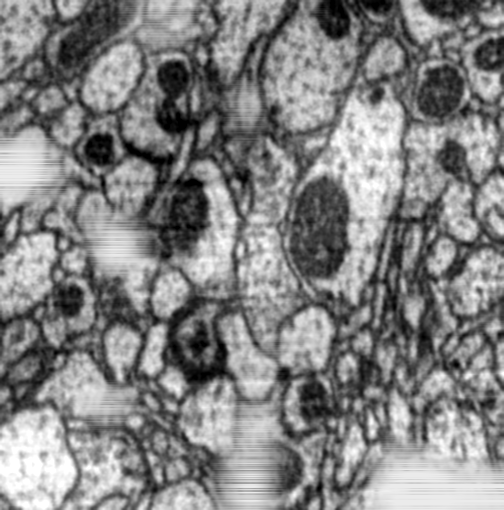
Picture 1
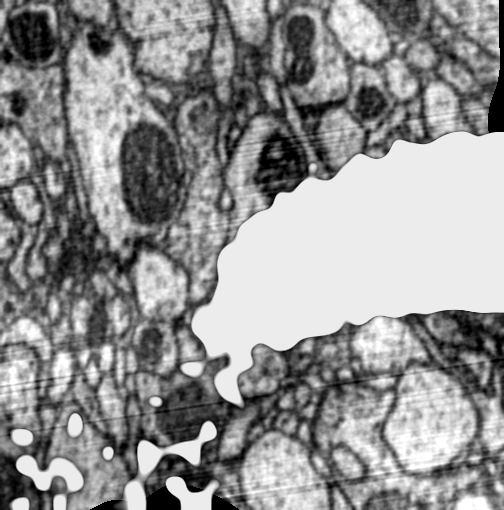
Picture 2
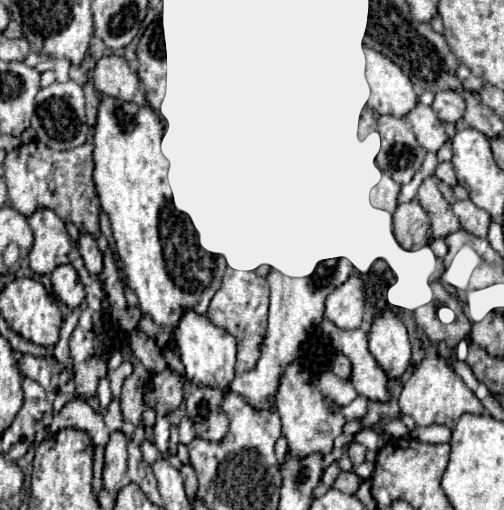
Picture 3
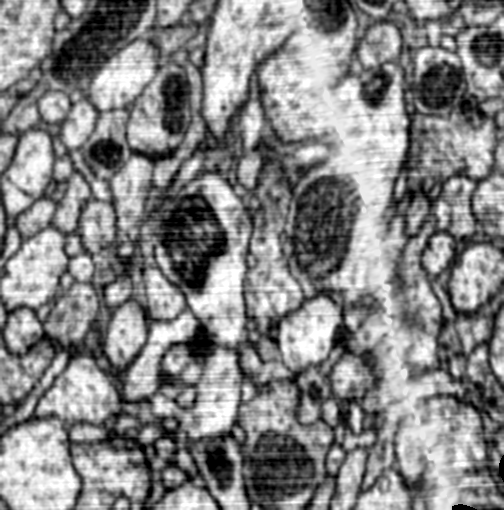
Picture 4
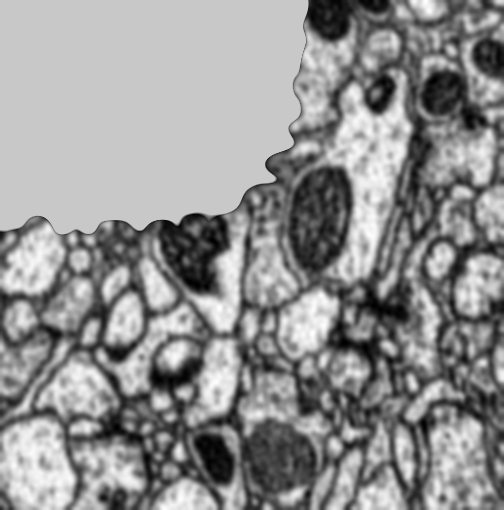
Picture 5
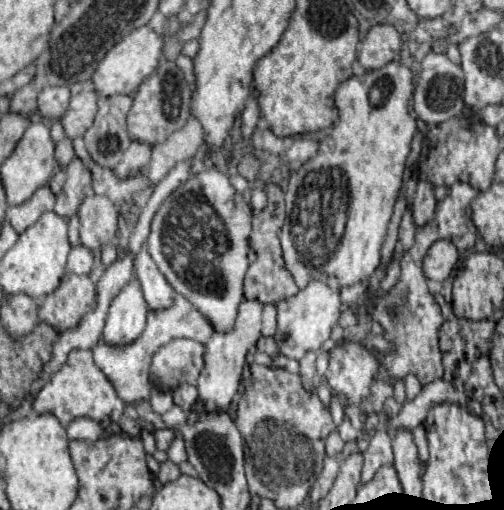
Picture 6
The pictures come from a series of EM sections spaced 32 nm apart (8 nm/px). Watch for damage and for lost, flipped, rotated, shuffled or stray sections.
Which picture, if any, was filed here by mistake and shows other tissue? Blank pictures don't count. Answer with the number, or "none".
none

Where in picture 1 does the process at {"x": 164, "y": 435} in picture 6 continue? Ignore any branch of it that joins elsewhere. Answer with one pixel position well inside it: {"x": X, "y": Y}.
{"x": 159, "y": 438}

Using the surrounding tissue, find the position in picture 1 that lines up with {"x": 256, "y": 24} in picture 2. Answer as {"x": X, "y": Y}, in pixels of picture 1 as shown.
{"x": 217, "y": 73}

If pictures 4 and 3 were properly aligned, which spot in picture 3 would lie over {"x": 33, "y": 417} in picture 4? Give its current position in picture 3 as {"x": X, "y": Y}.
{"x": 485, "y": 415}

